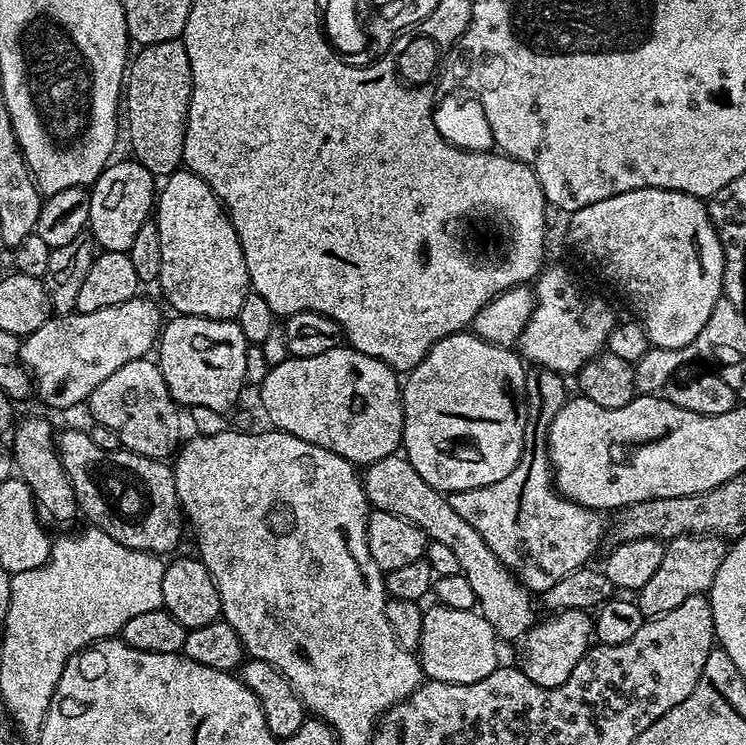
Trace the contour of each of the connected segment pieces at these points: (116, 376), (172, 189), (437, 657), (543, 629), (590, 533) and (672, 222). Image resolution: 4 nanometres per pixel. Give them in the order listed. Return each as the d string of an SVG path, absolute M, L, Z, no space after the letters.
M155 359L126 362L126 366L114 370L114 374L88 396L86 408L92 411L91 419L95 423L118 434L121 445L129 452L137 452L151 460L167 461L181 443L178 405L168 393Z
M177 170L159 185L154 201L154 223L158 230L158 242L162 242L162 266L158 288L164 291L173 313L181 316L201 316L215 320L235 320L242 302L246 302L250 291L246 258L238 234L234 230L227 211L220 200L206 186L198 174Z
M437 603L436 608L428 608L422 618L422 634L418 659L421 673L429 680L469 684L482 682L497 666L496 631L486 622L486 618L476 610L454 610Z
M566 610L557 612L533 624L527 636L523 637L524 664L522 671L530 682L547 688L557 688L570 678L574 666L587 654L594 644L594 620L588 612L582 610Z
M529 367L522 389L526 397L524 449L514 470L510 470L510 474L502 478L502 482L490 482L490 486L453 492L448 496L454 511L462 514L462 518L466 518L466 522L470 522L470 526L474 526L478 534L482 534L486 546L494 550L496 557L533 594L543 594L546 590L550 590L550 586L554 586L554 582L566 578L566 574L585 567L591 561L588 559L595 554L596 547L604 536L604 520L600 517L603 515L597 509L576 504L573 500L560 495L552 479L552 464L548 460L548 427L554 414L558 414L558 410L562 410L564 405L566 399L564 380L565 377L561 373L551 372L549 368Z
M643 188L642 190L630 190L622 194L614 194L614 198L602 198L602 202L594 202L590 206L582 206L576 212L567 217L568 240L576 247L576 252L588 264L593 264L608 280L620 279L620 288L624 291L626 299L632 303L635 319L644 328L648 336L648 343L654 348L681 348L687 344L695 345L698 334L702 334L702 326L710 318L718 298L722 294L722 282L724 281L724 247L720 236L716 233L716 227L712 225L712 219L708 213L707 203L699 196L691 196L678 190L662 190L661 188Z

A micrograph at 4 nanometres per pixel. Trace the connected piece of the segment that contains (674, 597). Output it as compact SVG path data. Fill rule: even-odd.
M710 534L676 536L667 541L657 573L636 594L637 604L645 619L661 616L688 598L707 593L726 552L725 541Z

